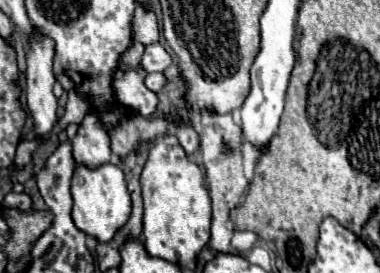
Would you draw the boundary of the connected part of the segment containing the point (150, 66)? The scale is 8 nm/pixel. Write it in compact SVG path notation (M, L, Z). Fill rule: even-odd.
M158 42L146 46L144 56L142 56L142 68L146 72L164 72L170 64L172 64L172 58Z

